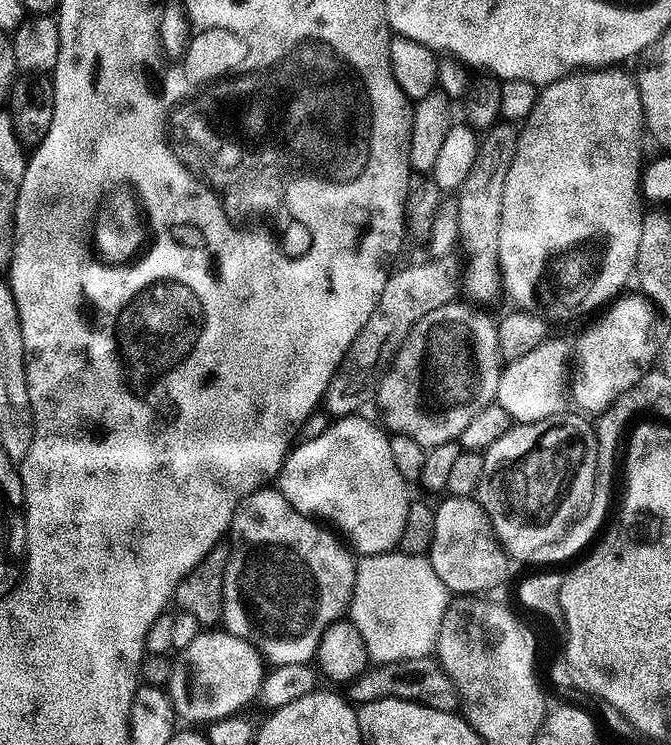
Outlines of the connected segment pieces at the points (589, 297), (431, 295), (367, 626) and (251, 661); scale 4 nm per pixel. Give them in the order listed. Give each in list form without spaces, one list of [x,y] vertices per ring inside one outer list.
[[[605,66],[591,70],[577,70],[571,76],[563,76],[552,84],[545,84],[539,89],[534,110],[523,121],[519,129],[520,137],[516,143],[514,162],[510,162],[510,174],[506,174],[506,187],[502,193],[502,214],[498,230],[498,254],[500,255],[500,275],[502,288],[513,300],[513,305],[524,310],[545,310],[557,308],[568,312],[571,308],[584,308],[592,312],[602,304],[615,301],[625,291],[624,283],[633,279],[638,258],[638,242],[642,242],[642,226],[646,215],[640,209],[642,196],[638,187],[642,182],[642,159],[640,160],[640,143],[646,140],[646,125],[642,98],[636,85],[635,75],[623,72],[620,66]]]
[[[459,255],[443,256],[441,260],[429,259],[427,263],[412,264],[409,268],[402,269],[401,272],[393,271],[388,277],[386,286],[382,286],[382,294],[378,298],[378,306],[374,306],[374,314],[370,314],[370,318],[366,318],[366,326],[362,326],[362,330],[358,330],[350,350],[344,355],[343,364],[334,374],[324,395],[323,407],[333,417],[339,418],[359,413],[364,410],[360,408],[366,407],[371,400],[373,403],[377,399],[382,378],[392,367],[392,363],[396,360],[400,347],[406,342],[410,330],[430,310],[438,310],[442,306],[453,303],[459,297],[456,295],[461,295],[462,284],[456,281],[456,268],[462,264]]]
[[[393,550],[363,557],[356,566],[350,619],[366,642],[369,661],[389,664],[429,655],[450,607],[448,599],[448,587],[432,569],[428,556],[408,556]]]
[[[202,630],[196,635],[194,642],[190,642],[190,646],[179,649],[177,656],[180,657],[175,657],[172,665],[170,695],[176,715],[181,721],[190,720],[194,726],[207,726],[214,720],[243,713],[247,709],[244,707],[259,697],[266,675],[266,661],[250,642],[223,630]]]

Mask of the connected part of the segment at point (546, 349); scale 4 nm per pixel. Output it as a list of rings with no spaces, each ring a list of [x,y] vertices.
[[[549,338],[530,354],[511,361],[501,371],[495,403],[501,404],[513,421],[521,424],[538,422],[551,416],[559,416],[570,404],[570,344],[564,340]]]

